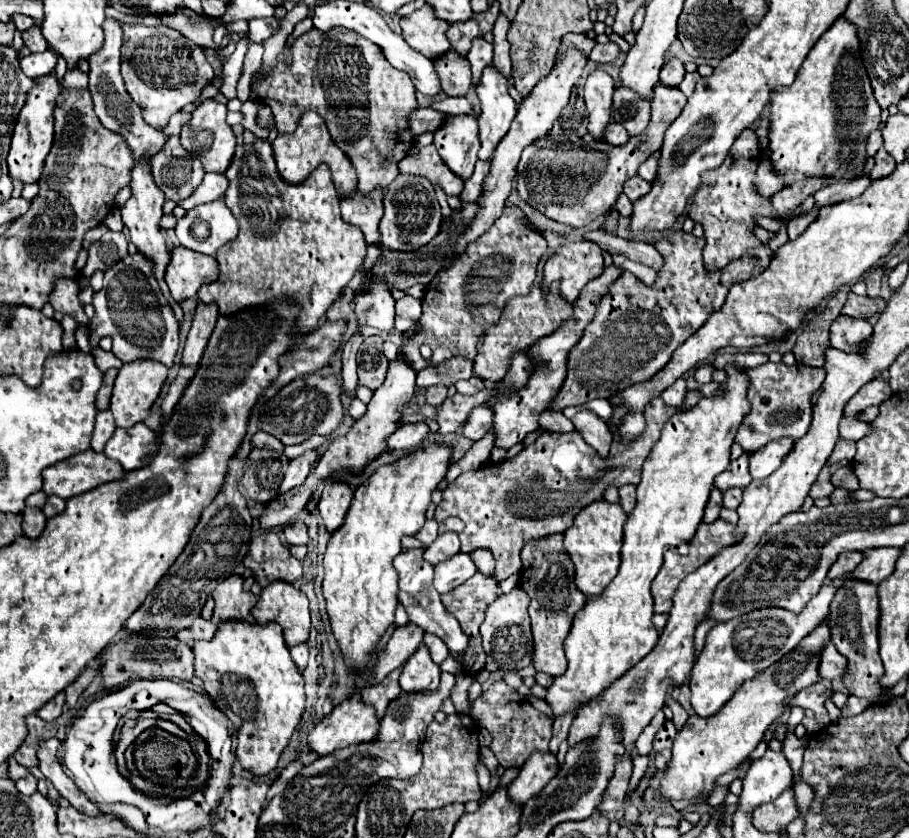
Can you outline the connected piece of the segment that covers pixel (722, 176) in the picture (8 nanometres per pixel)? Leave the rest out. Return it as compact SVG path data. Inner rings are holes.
M747 128L731 146L731 156L725 158L721 168L703 174L701 188L697 190L697 194L693 198L693 204L689 208L689 218L699 222L705 228L703 264L709 274L723 270L733 260L737 260L743 254L747 254L749 250L761 246L761 242L755 236L755 228L757 228L757 222L753 218L755 212L769 216L769 218L783 218L783 220L789 220L797 212L801 212L801 206L797 206L797 208L789 210L787 214L777 216L773 212L771 198L765 198L757 192L757 188L753 184L753 180L757 176L757 164L759 164L759 162L755 162L757 154L759 154L759 138L753 128Z

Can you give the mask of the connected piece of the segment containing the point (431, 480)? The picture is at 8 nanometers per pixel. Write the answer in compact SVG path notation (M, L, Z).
M427 444L413 454L375 470L361 486L357 486L353 502L345 514L345 522L329 538L323 558L323 594L327 598L327 614L333 634L345 654L345 662L353 668L363 668L367 664L369 652L375 648L379 636L393 624L399 580L399 574L393 568L393 558L401 552L401 536L413 536L423 526L425 510L431 504L431 492L445 478L451 464L451 454L451 444Z

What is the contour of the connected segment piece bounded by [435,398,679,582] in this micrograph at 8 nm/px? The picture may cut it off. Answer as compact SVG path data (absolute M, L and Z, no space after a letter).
M653 398L645 406L647 428L643 434L631 446L619 446L619 442L613 442L607 460L599 458L577 430L569 434L543 432L533 446L523 448L523 452L513 460L463 472L443 490L443 500L435 510L435 520L441 522L449 516L459 516L465 522L463 552L489 548L495 556L493 578L501 582L521 570L519 554L523 544L565 532L583 506L593 500L601 500L603 490L609 484L615 484L617 488L639 484L643 462L649 458L663 426L675 412L679 410L671 410L661 398Z

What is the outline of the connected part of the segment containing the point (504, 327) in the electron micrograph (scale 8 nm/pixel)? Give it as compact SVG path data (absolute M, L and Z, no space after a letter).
M553 282L549 286L549 292L545 292L541 286L533 286L527 296L513 296L505 304L499 322L491 326L491 330L487 330L477 342L475 374L485 380L497 382L499 378L503 378L503 374L507 374L509 358L513 352L523 350L535 344L539 338L551 334L551 330L557 330L563 320L571 318L571 310L571 304L559 292L559 282Z

